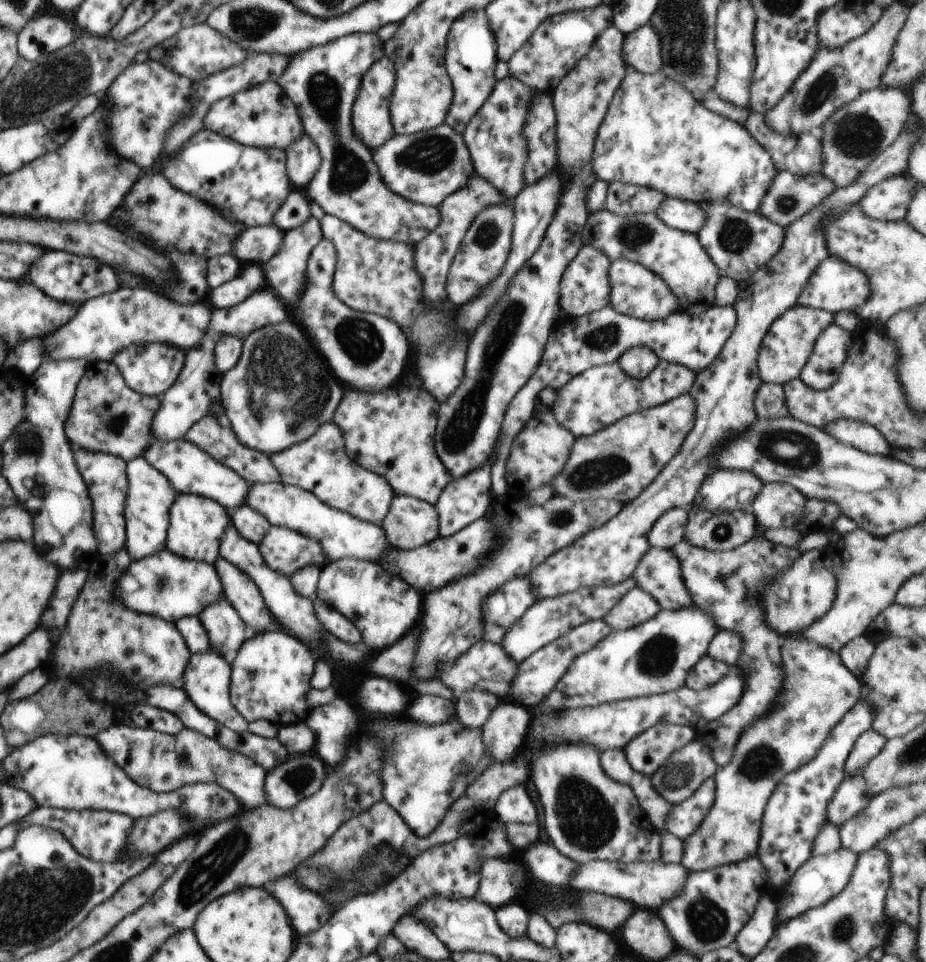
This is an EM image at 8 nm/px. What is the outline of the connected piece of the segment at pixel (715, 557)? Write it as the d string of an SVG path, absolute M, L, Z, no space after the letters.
M757 534L746 544L730 550L730 552L709 551L706 548L692 546L685 538L672 550L676 553L681 566L681 578L696 606L708 614L714 614L716 626L720 630L740 632L744 638L742 654L734 665L743 671L744 690L738 704L731 708L712 724L706 724L702 734L698 733L696 740L701 740L711 750L711 757L718 768L732 760L733 750L740 733L759 719L774 702L774 698L782 690L782 672L780 672L780 648L782 640L768 624L764 624L764 612L756 600L760 600L760 592L764 584L776 578L784 568L790 568L802 552L784 545L774 544Z

